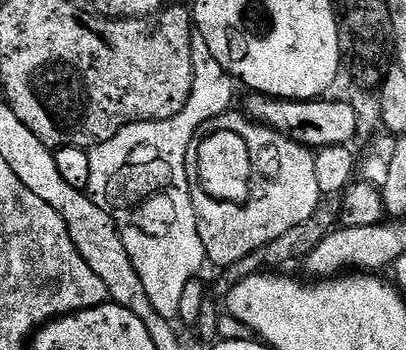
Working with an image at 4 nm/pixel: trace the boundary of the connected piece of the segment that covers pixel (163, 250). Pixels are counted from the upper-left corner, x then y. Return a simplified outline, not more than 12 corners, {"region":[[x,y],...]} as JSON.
{"region":[[193,38],[179,115],[88,150],[88,194],[173,323],[206,264],[187,179],[234,78]]}

